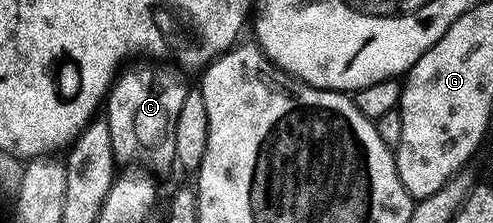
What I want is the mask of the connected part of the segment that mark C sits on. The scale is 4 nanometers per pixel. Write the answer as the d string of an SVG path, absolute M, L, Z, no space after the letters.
M136 62L128 67L112 81L112 89L106 97L113 154L121 165L132 164L128 166L143 166L153 173L164 172L176 164L174 126L182 111L182 102L186 102L189 85L180 77L181 69L168 62Z

